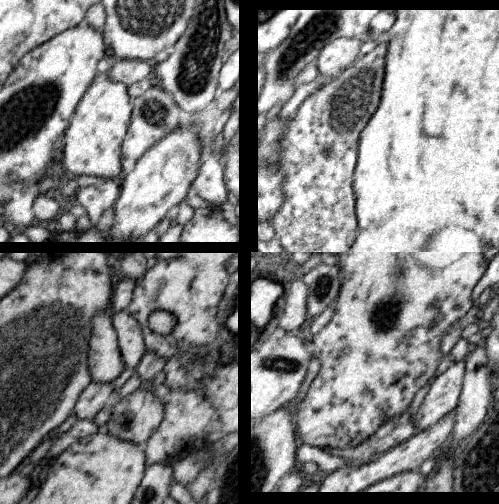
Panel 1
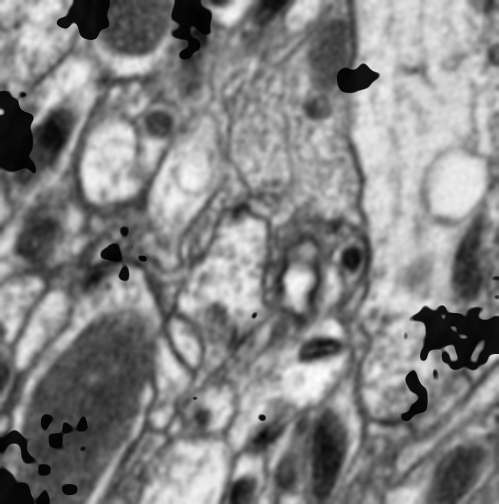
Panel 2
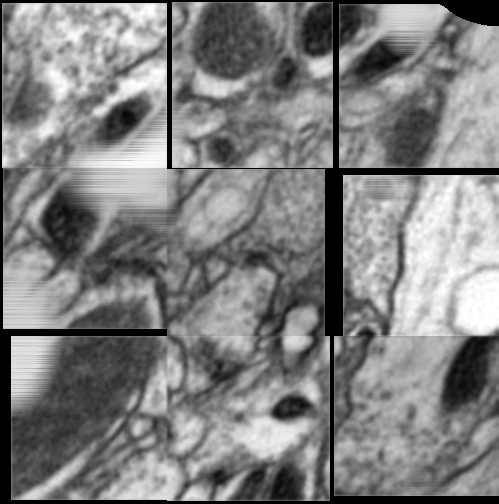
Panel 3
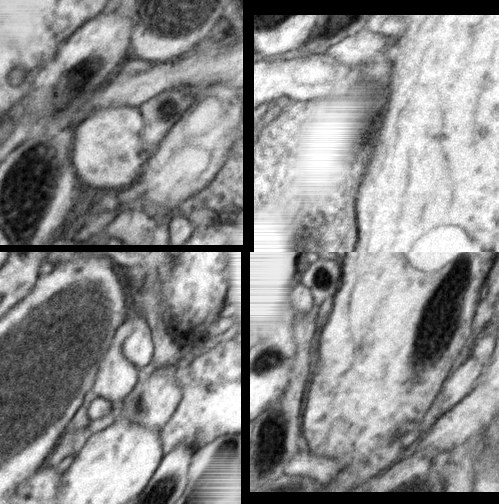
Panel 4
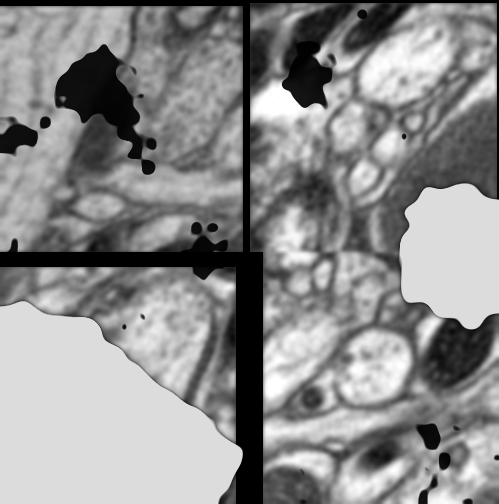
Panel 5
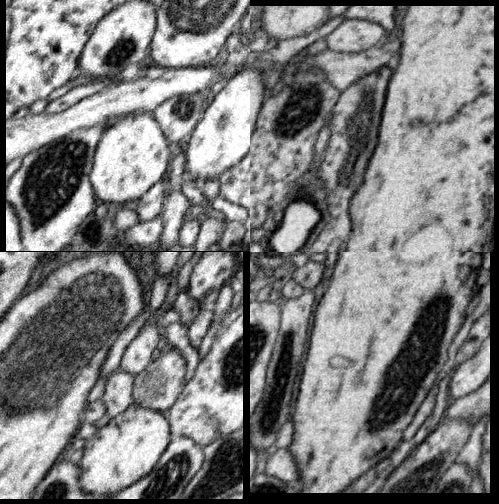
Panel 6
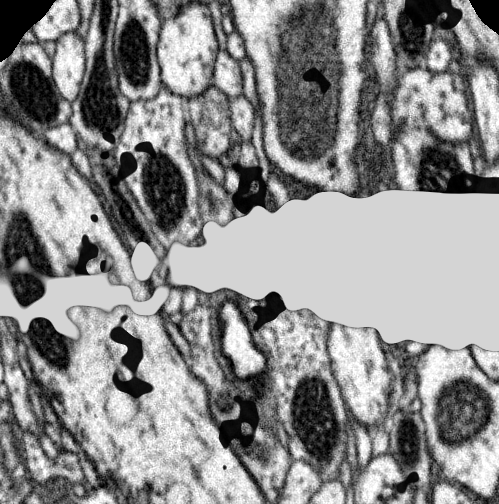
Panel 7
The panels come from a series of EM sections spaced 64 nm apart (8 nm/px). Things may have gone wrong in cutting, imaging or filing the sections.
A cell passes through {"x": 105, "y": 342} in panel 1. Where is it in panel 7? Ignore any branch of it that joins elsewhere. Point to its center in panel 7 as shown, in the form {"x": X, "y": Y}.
{"x": 226, "y": 76}

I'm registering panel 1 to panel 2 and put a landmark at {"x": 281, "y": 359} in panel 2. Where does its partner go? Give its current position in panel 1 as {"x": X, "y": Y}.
{"x": 221, "y": 377}

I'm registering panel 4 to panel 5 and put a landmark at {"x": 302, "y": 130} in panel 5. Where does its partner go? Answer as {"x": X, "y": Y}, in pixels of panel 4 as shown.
{"x": 206, "y": 383}

